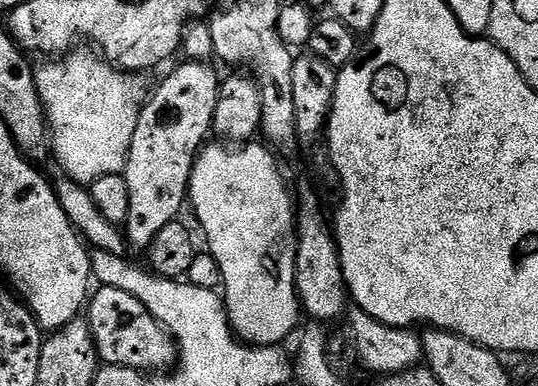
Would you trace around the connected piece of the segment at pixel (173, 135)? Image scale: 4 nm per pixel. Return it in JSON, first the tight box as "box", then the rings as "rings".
{"box":[124,60,223,251],"rings":[[[183,60],[179,69],[174,69],[154,89],[150,102],[143,104],[138,111],[136,135],[132,135],[132,147],[128,151],[124,176],[128,183],[128,219],[124,226],[124,236],[131,246],[142,251],[149,250],[152,239],[168,223],[179,220],[178,213],[188,201],[190,176],[198,154],[202,152],[214,128],[216,103],[222,95],[223,78],[213,69],[213,64],[205,61]]]}

